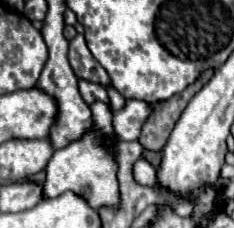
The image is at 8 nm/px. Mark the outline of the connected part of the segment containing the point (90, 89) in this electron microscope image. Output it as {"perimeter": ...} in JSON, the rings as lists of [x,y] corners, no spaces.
{"perimeter":[[[78,80],[78,88],[80,88],[80,94],[86,104],[92,104],[96,98],[100,98],[102,102],[108,102],[108,94],[100,84],[92,84],[88,80]]]}

